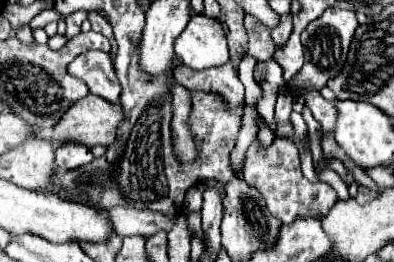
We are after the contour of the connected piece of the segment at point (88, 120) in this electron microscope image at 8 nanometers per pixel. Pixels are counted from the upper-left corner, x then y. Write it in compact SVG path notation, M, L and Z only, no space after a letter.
M88 94L86 98L74 102L66 116L62 116L62 120L58 120L58 124L54 126L54 132L52 132L52 146L58 148L62 142L64 144L84 144L88 148L96 146L96 144L102 144L102 146L110 146L116 138L116 126L118 122L122 120L122 108L120 104L110 104L98 96L92 96Z

